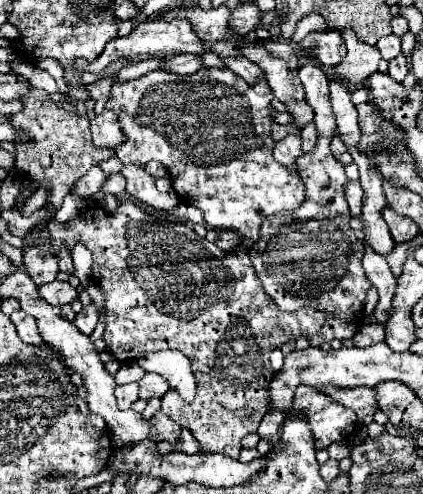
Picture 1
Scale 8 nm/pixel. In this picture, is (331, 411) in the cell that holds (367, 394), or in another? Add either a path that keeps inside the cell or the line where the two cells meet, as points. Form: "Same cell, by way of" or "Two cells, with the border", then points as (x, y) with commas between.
Two cells, with the border (319, 389), (321, 393), (330, 395), (330, 398), (339, 402), (342, 406), (353, 410), (356, 413), (359, 426)

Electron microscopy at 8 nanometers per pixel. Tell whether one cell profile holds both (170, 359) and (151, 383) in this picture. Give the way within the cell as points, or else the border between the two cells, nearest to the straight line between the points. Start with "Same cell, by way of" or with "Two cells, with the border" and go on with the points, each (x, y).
Two cells, with the border (146, 372), (156, 372), (163, 376), (169, 383), (169, 386), (171, 386), (171, 390)

